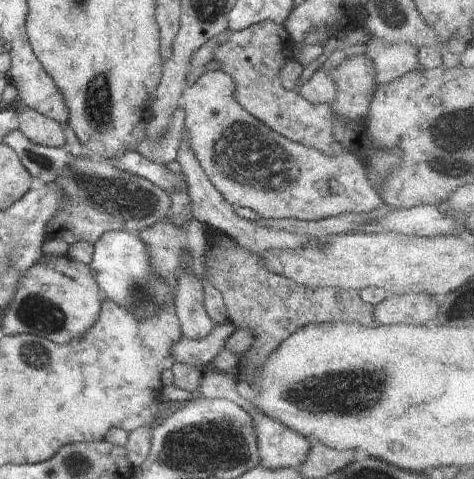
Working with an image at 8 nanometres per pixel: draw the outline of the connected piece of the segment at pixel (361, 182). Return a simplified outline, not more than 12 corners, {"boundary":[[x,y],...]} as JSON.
{"boundary":[[207,71],[179,107],[235,208],[318,221],[384,204],[355,153],[277,135]]}

